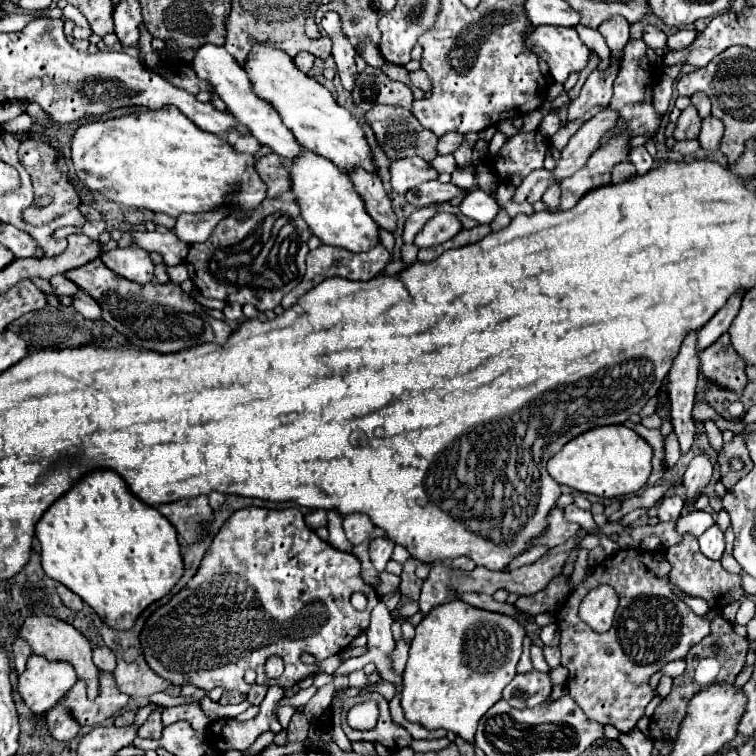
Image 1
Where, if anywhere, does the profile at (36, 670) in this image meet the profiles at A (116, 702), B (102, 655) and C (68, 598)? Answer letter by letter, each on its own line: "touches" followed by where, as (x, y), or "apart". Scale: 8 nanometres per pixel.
A: touches (69, 688)
B: apart
C: apart

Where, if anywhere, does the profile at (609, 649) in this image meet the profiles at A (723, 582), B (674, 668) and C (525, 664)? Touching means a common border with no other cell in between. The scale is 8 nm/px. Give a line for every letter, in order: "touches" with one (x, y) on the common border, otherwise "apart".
A: touches (669, 565)
B: touches (671, 661)
C: apart

